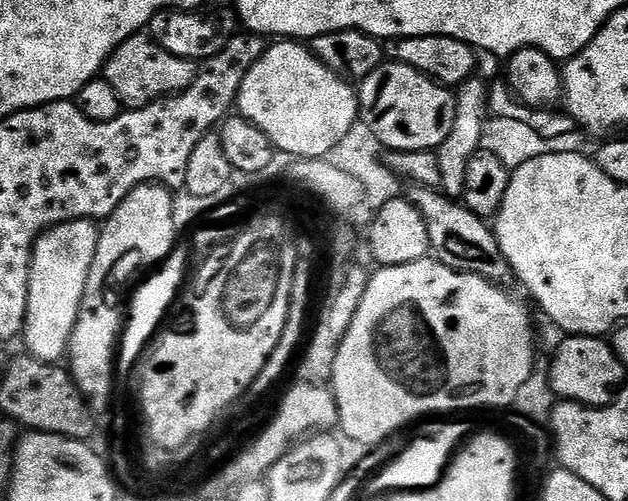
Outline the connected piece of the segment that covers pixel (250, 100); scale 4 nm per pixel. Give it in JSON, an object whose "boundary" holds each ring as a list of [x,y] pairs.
{"boundary":[[[282,39],[271,44],[252,71],[248,71],[238,92],[236,109],[268,135],[279,154],[291,153],[294,159],[325,158],[351,131],[352,125],[360,121],[358,95],[351,82],[341,81],[307,46],[305,49],[302,45],[305,44],[294,39]]]}

